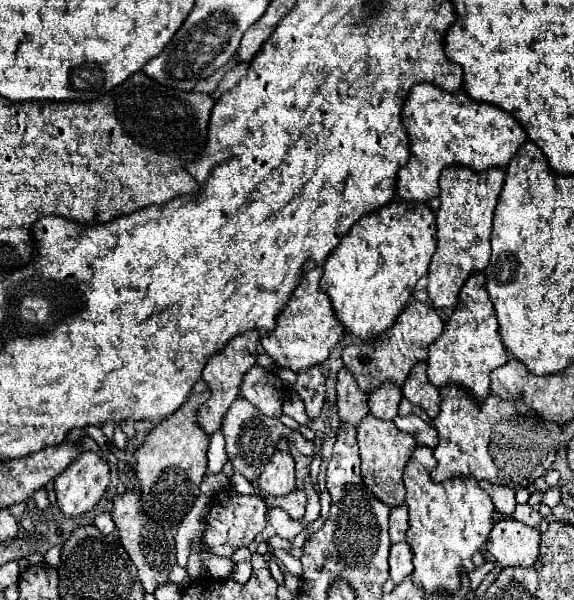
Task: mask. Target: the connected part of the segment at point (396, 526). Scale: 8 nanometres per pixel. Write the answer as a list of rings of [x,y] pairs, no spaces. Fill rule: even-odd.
[[[405,506],[391,508],[391,514],[389,514],[389,538],[391,538],[391,544],[397,544],[397,542],[405,540],[407,530],[409,530],[407,508]]]

